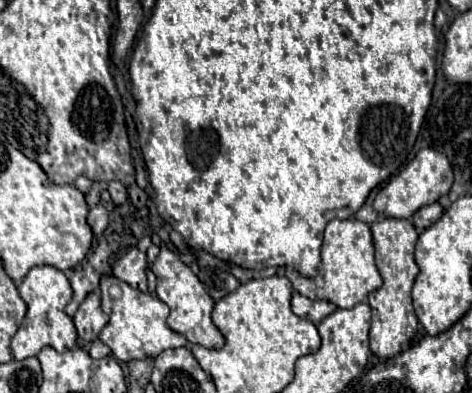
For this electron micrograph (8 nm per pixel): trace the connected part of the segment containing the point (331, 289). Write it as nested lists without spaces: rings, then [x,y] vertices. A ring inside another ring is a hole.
[[[330,220],[324,230],[322,240],[322,264],[320,264],[320,276],[316,278],[304,278],[296,274],[294,270],[286,268],[286,276],[290,280],[294,290],[302,296],[314,298],[314,300],[328,300],[336,304],[338,308],[352,308],[358,302],[366,300],[370,292],[378,290],[382,286],[382,276],[374,264],[374,244],[370,226],[360,220]]]

